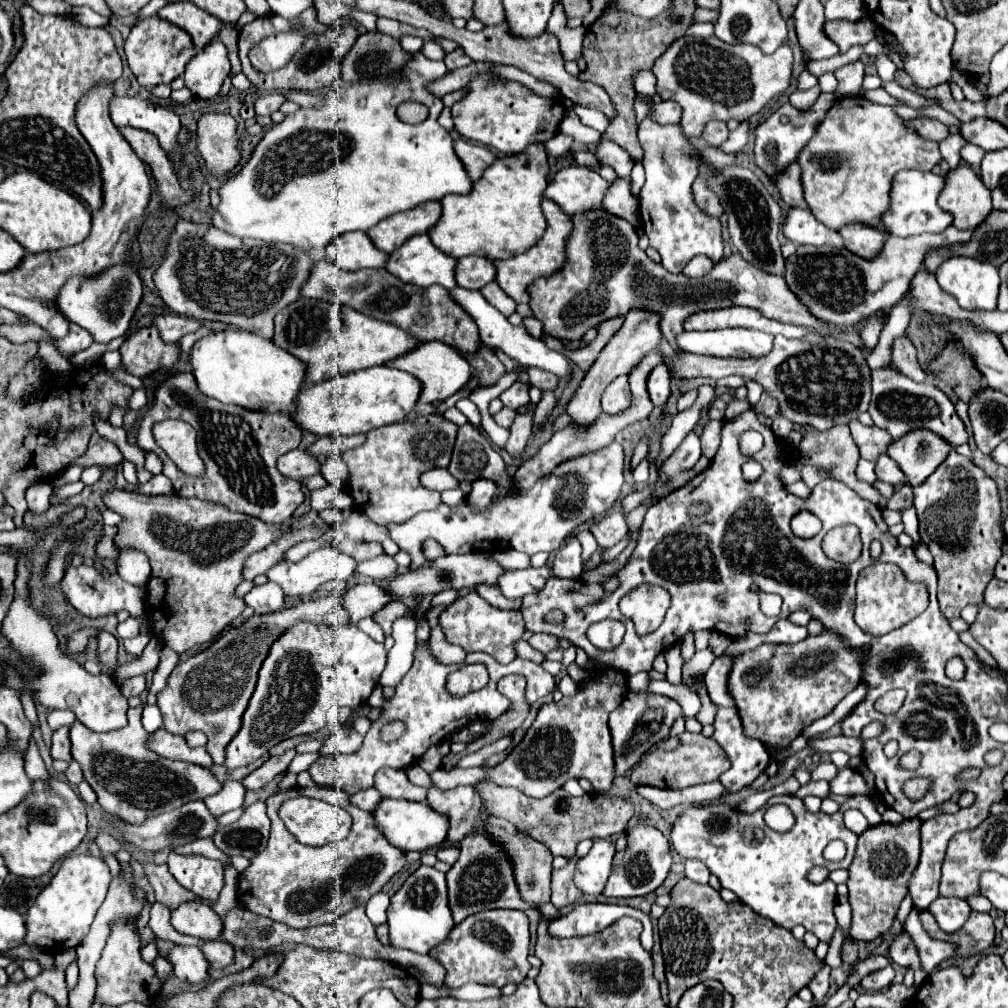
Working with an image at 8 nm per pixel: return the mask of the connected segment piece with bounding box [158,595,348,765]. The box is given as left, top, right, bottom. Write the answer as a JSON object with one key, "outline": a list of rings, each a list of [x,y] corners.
{"outline":[[[332,595],[332,597],[318,597],[318,599],[310,599],[306,603],[296,603],[292,607],[286,607],[282,611],[276,611],[272,615],[252,615],[248,621],[234,625],[230,629],[226,629],[224,633],[220,633],[220,637],[204,651],[180,661],[172,673],[168,675],[168,683],[164,687],[164,691],[158,693],[158,709],[162,711],[164,717],[164,729],[174,733],[174,735],[184,735],[188,731],[202,731],[208,737],[206,749],[210,753],[210,757],[214,759],[214,763],[222,765],[224,757],[226,757],[226,745],[234,739],[234,735],[238,733],[240,725],[242,725],[242,715],[248,707],[248,701],[254,693],[256,687],[256,675],[258,669],[262,665],[262,661],[266,659],[270,645],[282,635],[286,633],[292,625],[296,625],[298,621],[308,621],[312,625],[342,625],[348,623],[348,613],[342,611],[342,599],[340,595]]]}

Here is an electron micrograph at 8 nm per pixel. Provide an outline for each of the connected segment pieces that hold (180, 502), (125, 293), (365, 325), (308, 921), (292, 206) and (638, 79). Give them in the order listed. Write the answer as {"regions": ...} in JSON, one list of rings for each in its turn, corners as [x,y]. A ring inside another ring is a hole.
{"regions":[[[[114,487],[104,491],[102,501],[108,509],[124,517],[114,543],[120,549],[130,545],[148,555],[152,577],[148,583],[146,611],[158,615],[152,621],[152,631],[164,645],[178,653],[214,641],[244,611],[244,601],[232,597],[236,585],[242,581],[244,559],[264,549],[290,525],[298,526],[295,514],[286,525],[268,525],[256,517],[232,513],[222,505],[186,499],[174,493],[152,497]]],[[[130,257],[124,261],[124,265],[112,265],[104,269],[100,277],[70,277],[60,289],[54,305],[68,321],[88,329],[94,343],[110,343],[128,331],[130,319],[142,301],[142,269],[142,259]]],[[[302,297],[274,317],[272,343],[292,353],[306,365],[304,385],[314,385],[356,369],[382,365],[418,345],[412,335],[394,327],[392,323],[370,319],[362,313],[356,313],[352,307]]],[[[294,787],[268,797],[266,807],[272,821],[268,847],[252,857],[248,869],[238,877],[238,901],[244,905],[244,909],[258,917],[268,917],[292,929],[306,929],[306,925],[330,925],[352,907],[366,903],[406,863],[404,851],[388,845],[384,835],[374,827],[372,813],[350,805],[348,795],[340,789]],[[298,795],[326,799],[326,803],[346,809],[352,815],[352,829],[348,837],[324,847],[304,847],[296,843],[296,839],[286,831],[284,823],[280,823],[278,807],[288,797]],[[352,875],[366,875],[366,881]]],[[[418,51],[398,73],[398,77],[402,77],[400,81],[378,79],[370,83],[348,83],[340,89],[332,89],[324,105],[312,109],[300,107],[296,113],[286,115],[282,123],[264,133],[238,175],[223,180],[219,189],[220,203],[217,209],[210,207],[208,223],[236,237],[286,243],[304,253],[316,253],[340,233],[356,229],[368,231],[388,215],[426,201],[440,201],[446,193],[468,193],[472,181],[452,149],[450,133],[438,123],[444,105],[428,91],[428,85],[446,73],[444,61],[432,61]],[[410,99],[430,109],[428,119],[420,125],[402,123],[396,115],[396,107]]],[[[638,71],[634,77],[634,89],[644,97],[648,105],[648,115],[640,123],[638,139],[644,147],[644,171],[646,183],[640,191],[640,221],[650,237],[650,247],[658,249],[662,257],[664,269],[670,273],[682,273],[686,263],[696,255],[706,255],[714,263],[722,259],[722,233],[720,221],[710,217],[702,209],[696,207],[692,197],[692,183],[698,177],[696,161],[688,157],[688,153],[696,153],[696,149],[684,139],[680,125],[656,125],[652,121],[652,105],[656,95],[656,77],[652,71]]]]}

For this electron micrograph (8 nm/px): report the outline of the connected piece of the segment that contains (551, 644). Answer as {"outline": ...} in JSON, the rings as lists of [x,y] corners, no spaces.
{"outline":[[[536,633],[536,635],[530,637],[528,643],[530,643],[534,649],[542,651],[542,653],[548,653],[548,651],[552,651],[552,649],[558,647],[558,639],[556,639],[554,635],[548,635],[548,633]]]}

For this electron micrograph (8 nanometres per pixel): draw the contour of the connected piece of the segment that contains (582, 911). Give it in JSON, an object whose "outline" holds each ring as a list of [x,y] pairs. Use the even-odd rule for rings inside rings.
{"outline":[[[580,903],[570,911],[562,913],[548,921],[548,935],[550,937],[574,937],[574,935],[592,935],[604,931],[608,925],[616,923],[622,917],[634,917],[642,923],[640,941],[646,951],[652,949],[652,923],[646,913],[630,905],[608,905],[608,903]]]}

